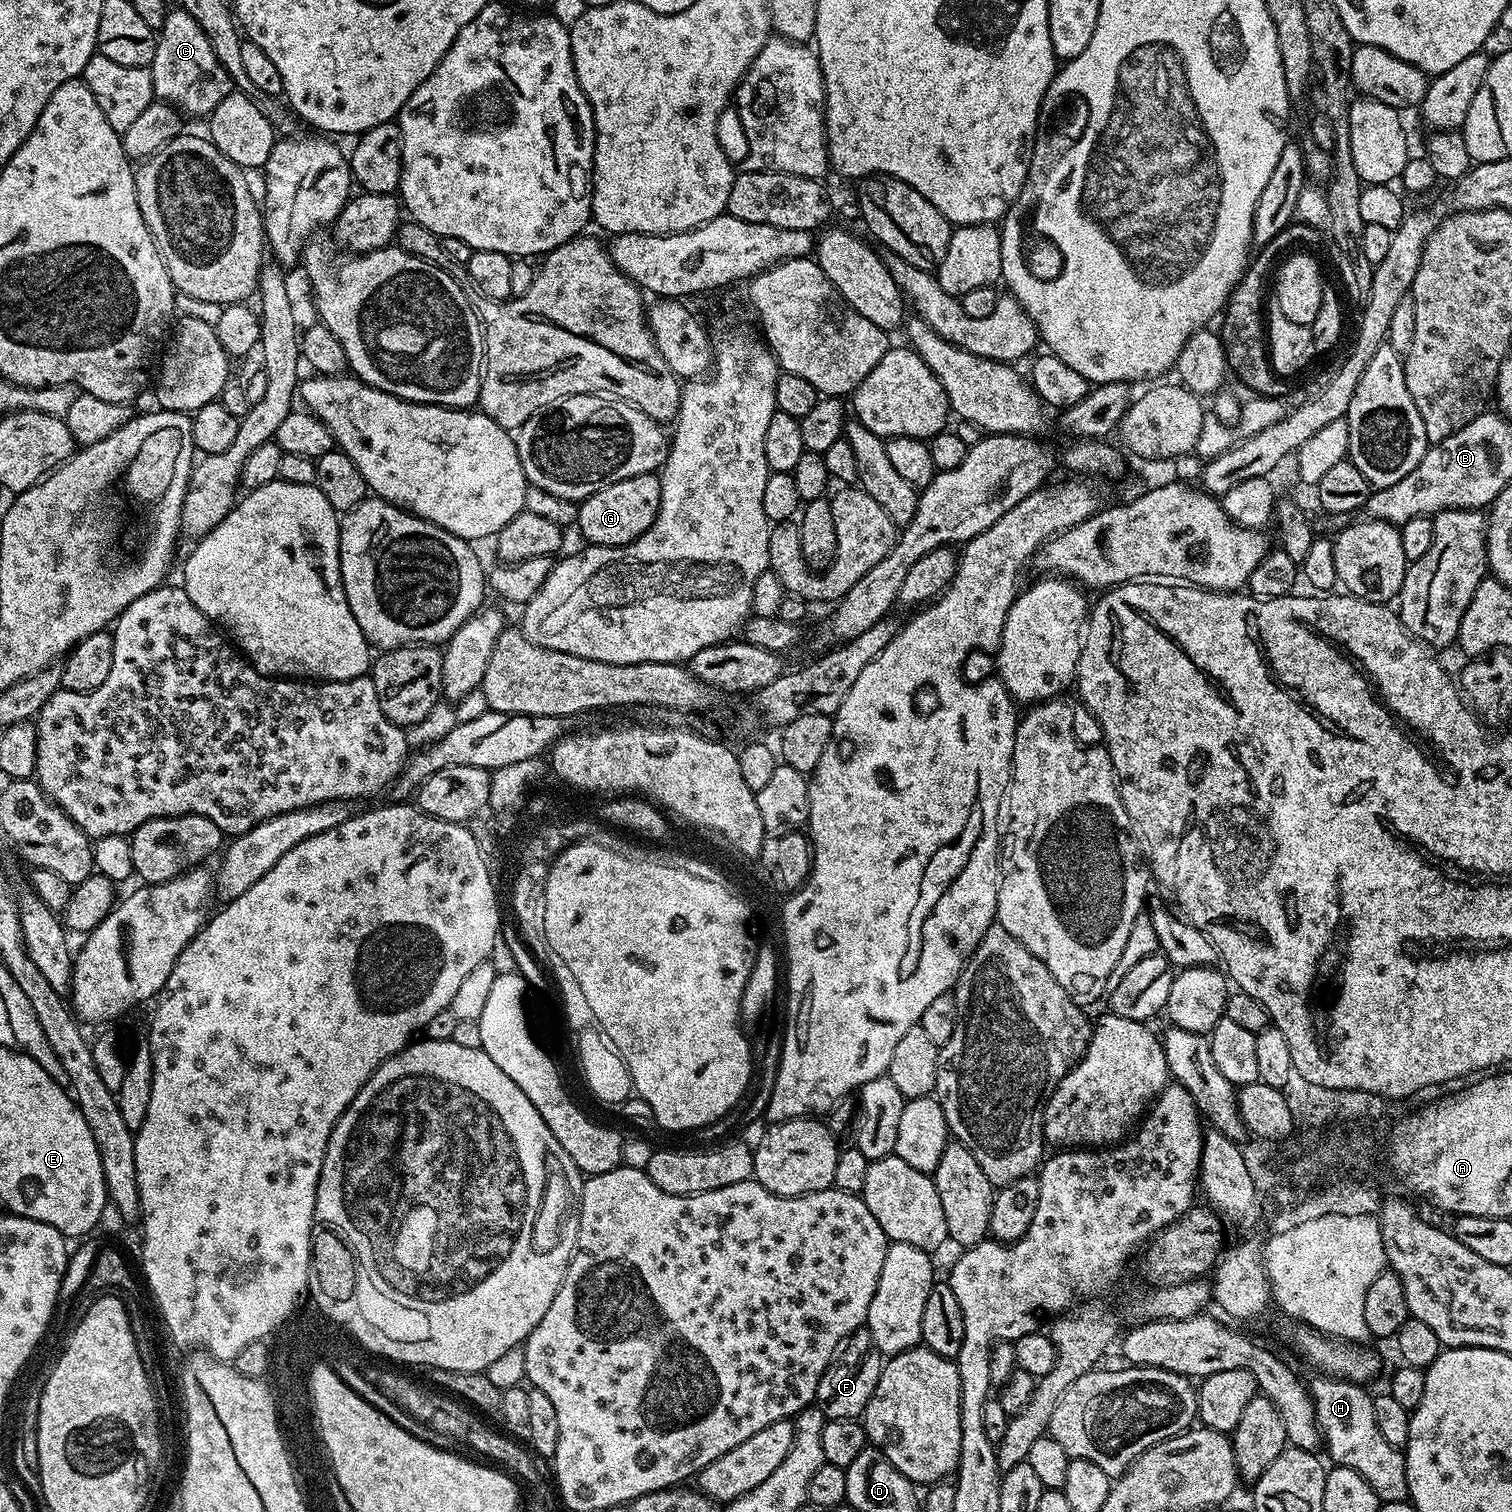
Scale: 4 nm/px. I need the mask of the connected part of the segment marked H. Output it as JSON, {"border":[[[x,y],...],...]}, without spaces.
{"border":[[[1323,1374],[1313,1375],[1310,1391],[1312,1400],[1316,1403],[1316,1421],[1320,1427],[1323,1447],[1328,1447],[1327,1459],[1333,1465],[1349,1468],[1358,1474],[1362,1474],[1362,1478],[1366,1478],[1366,1482],[1370,1482],[1370,1490],[1374,1490],[1374,1494],[1383,1503],[1405,1502],[1408,1500],[1408,1483],[1406,1482],[1406,1462],[1404,1461],[1403,1451],[1394,1446],[1390,1446],[1390,1442],[1386,1442],[1386,1438],[1382,1438],[1382,1434],[1378,1431],[1378,1422],[1374,1418],[1374,1402],[1372,1401],[1373,1393],[1367,1392],[1367,1387],[1352,1384],[1348,1380],[1337,1380],[1334,1376],[1326,1376]]]}

